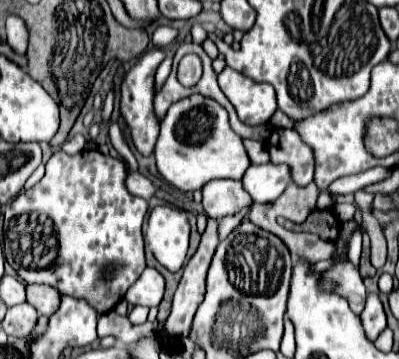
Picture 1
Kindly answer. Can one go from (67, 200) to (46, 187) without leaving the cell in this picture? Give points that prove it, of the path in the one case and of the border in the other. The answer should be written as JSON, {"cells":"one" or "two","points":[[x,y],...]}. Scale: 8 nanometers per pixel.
{"cells":"one","points":[[61,186]]}

